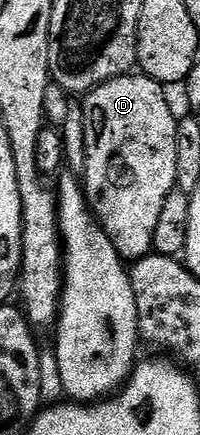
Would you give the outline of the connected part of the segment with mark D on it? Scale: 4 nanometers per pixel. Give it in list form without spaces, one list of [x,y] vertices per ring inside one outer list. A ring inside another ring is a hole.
[[[127,74],[85,93],[81,101],[86,143],[86,203],[126,262],[151,255],[164,198],[176,188],[179,117],[170,109],[166,92],[151,76]]]

